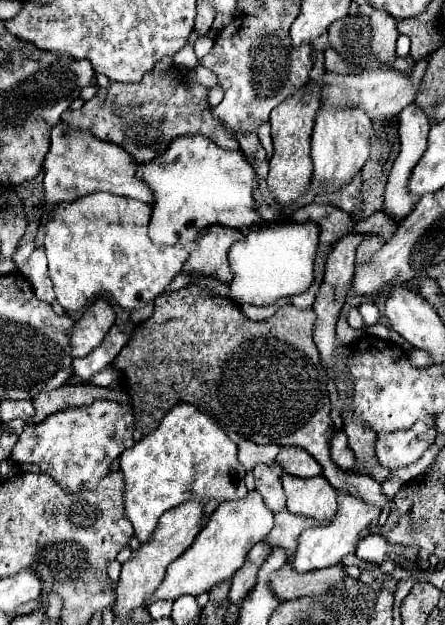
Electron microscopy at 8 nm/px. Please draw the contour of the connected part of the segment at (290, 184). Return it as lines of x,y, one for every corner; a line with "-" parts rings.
308,87
298,89
290,99
282,101
272,113
270,113
270,125
272,125
272,143
274,143
274,155
270,159
270,173
268,173
268,189
280,203
292,203
302,193
306,183
312,179
312,157
310,157
310,135
314,127
314,115
320,107
320,95
318,91
310,91

